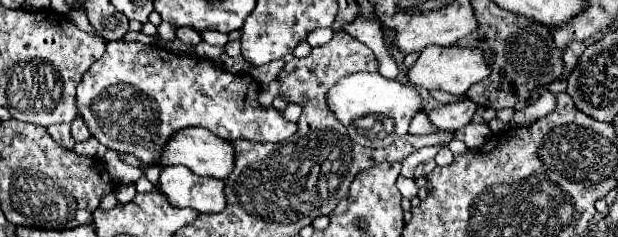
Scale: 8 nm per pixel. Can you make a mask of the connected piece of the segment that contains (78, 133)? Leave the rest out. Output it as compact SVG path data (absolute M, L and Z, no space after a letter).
M79 116L71 122L71 136L73 136L75 142L83 142L83 140L87 140L91 136L89 130L87 130L87 126L85 126L85 122Z

